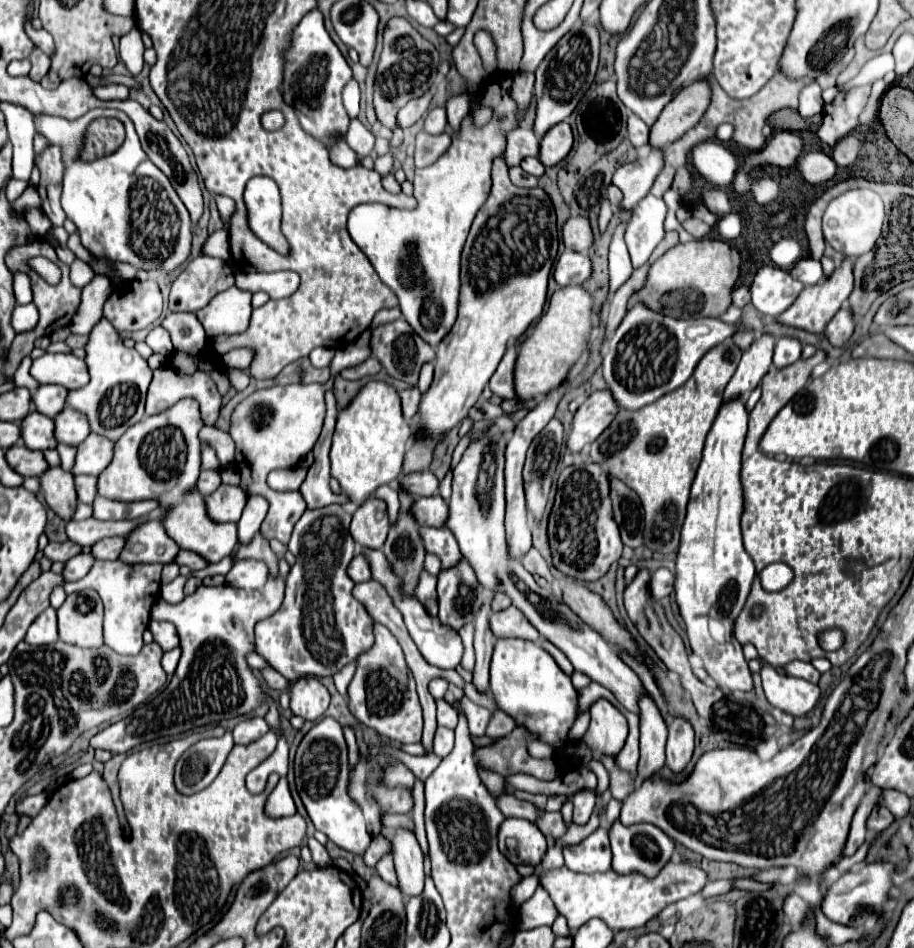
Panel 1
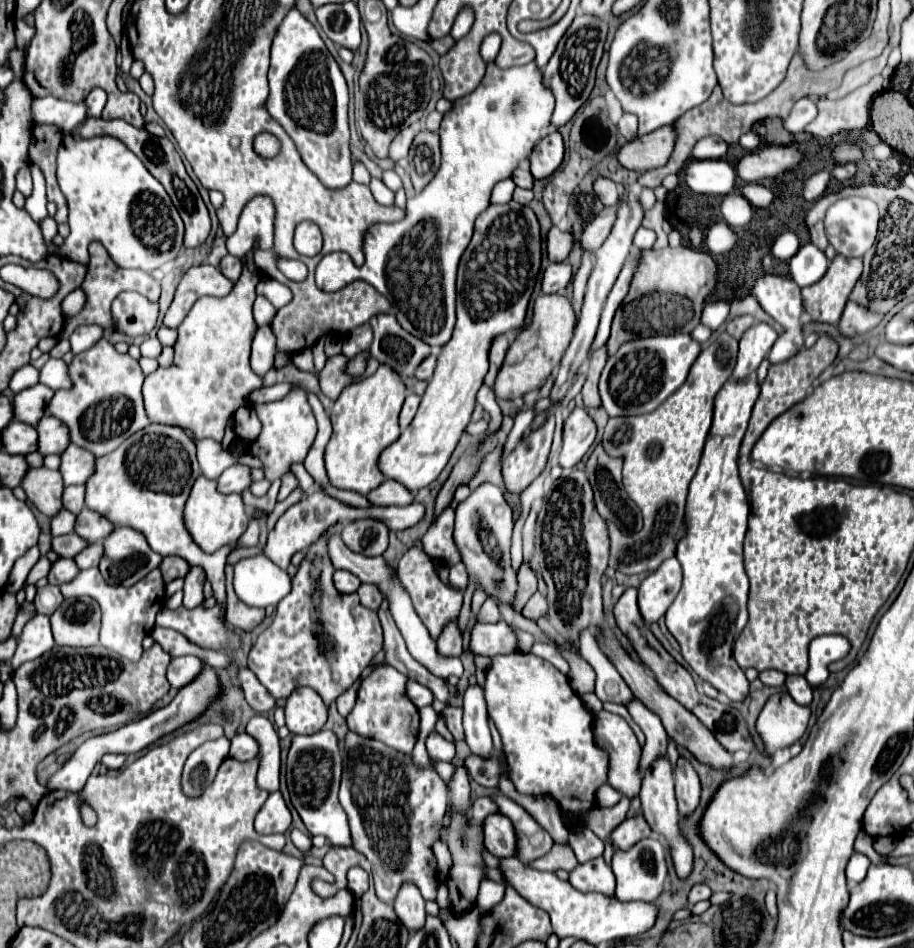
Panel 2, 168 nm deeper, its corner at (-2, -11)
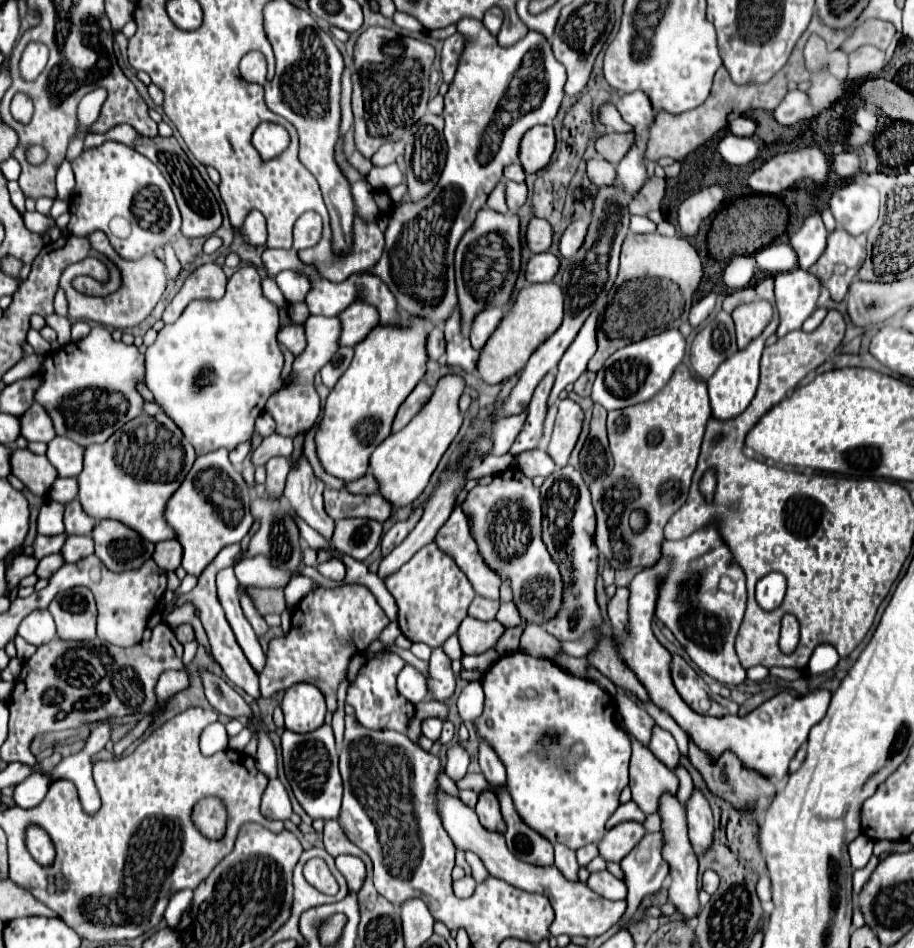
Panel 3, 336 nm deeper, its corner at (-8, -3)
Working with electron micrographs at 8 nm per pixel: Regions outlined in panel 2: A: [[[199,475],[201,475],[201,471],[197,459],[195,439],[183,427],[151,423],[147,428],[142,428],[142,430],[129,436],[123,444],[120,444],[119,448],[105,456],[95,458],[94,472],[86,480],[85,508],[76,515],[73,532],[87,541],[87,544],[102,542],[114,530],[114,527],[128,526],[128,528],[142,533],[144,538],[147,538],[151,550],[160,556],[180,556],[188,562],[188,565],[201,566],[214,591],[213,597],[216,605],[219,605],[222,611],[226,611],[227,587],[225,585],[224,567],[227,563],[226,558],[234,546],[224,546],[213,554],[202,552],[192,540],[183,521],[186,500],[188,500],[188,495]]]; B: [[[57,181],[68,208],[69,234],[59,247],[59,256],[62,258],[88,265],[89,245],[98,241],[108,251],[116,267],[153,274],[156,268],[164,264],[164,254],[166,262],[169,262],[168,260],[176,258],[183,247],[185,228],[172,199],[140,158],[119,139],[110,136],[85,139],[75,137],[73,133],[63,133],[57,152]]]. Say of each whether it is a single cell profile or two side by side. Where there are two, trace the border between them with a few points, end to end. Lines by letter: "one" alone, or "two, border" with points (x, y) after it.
A: two, border (85, 508), (87, 507), (103, 515), (115, 526)
B: one

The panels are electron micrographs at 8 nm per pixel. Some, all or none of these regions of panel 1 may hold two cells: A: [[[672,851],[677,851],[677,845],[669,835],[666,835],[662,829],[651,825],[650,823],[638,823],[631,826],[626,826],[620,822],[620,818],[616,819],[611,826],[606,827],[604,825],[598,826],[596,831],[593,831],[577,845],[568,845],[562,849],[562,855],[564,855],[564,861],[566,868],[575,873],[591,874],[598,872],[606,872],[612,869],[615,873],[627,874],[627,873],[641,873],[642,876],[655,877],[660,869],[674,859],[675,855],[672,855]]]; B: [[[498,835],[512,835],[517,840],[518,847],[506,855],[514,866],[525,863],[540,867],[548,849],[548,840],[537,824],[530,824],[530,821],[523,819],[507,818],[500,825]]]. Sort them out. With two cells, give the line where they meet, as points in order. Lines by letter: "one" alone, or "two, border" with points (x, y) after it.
A: two, border (608, 827), (610, 848), (611, 868)
B: one

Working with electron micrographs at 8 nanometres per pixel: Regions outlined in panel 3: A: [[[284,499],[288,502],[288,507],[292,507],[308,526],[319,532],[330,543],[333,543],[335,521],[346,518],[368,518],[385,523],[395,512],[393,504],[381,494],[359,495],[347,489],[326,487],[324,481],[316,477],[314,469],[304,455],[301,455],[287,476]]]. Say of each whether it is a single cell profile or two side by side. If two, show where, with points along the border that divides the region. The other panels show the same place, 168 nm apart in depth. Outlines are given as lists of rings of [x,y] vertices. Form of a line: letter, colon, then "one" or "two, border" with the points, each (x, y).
A: two, border (327, 487), (322, 492), (323, 508), (335, 520)

